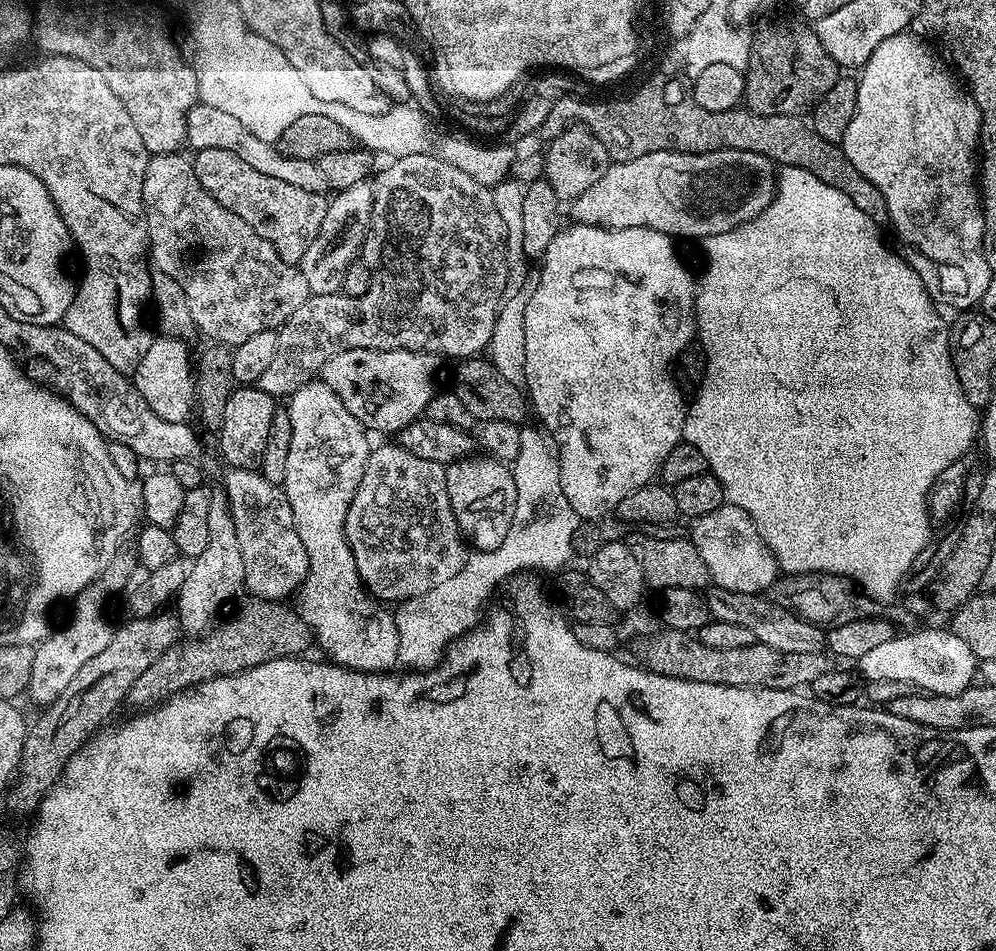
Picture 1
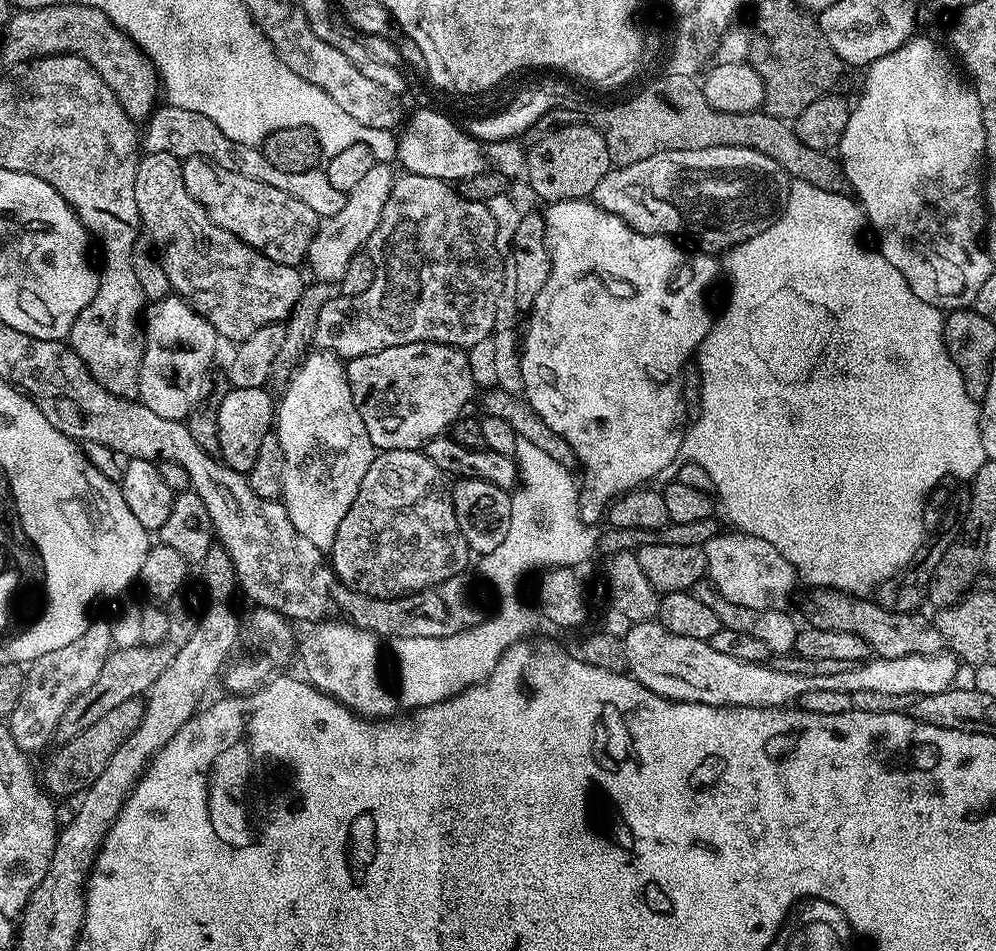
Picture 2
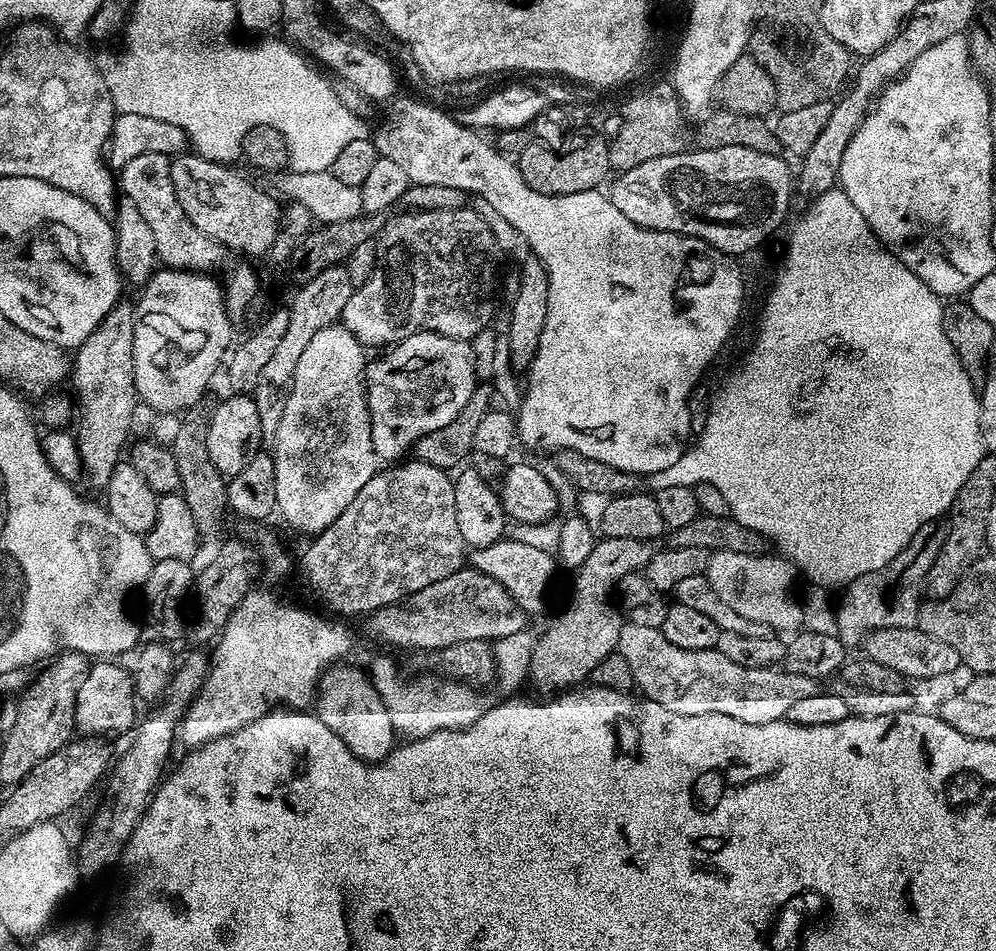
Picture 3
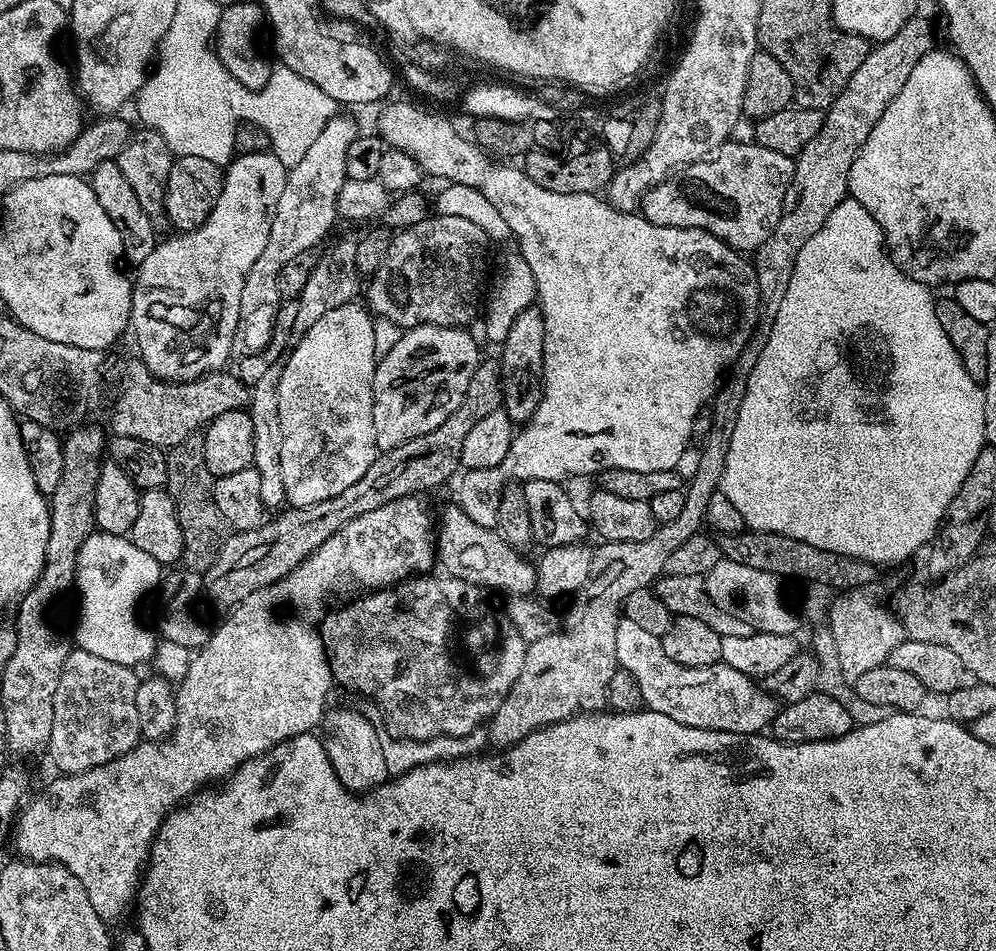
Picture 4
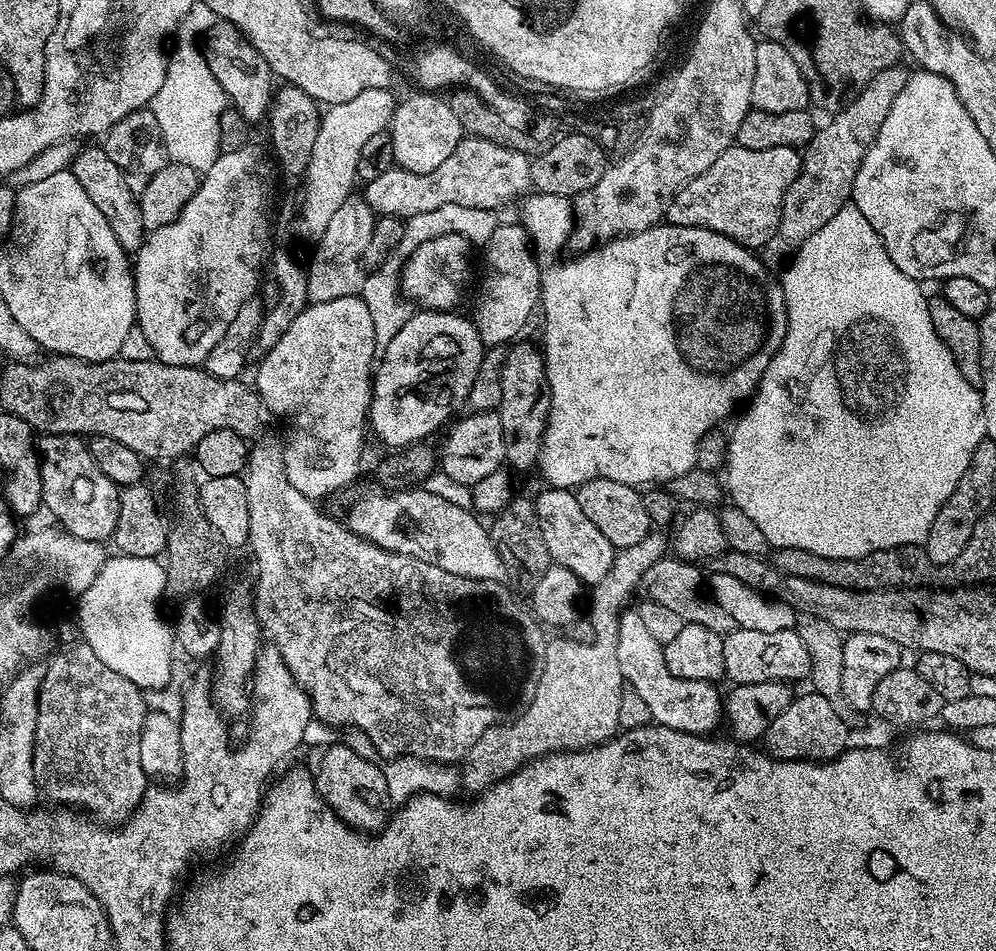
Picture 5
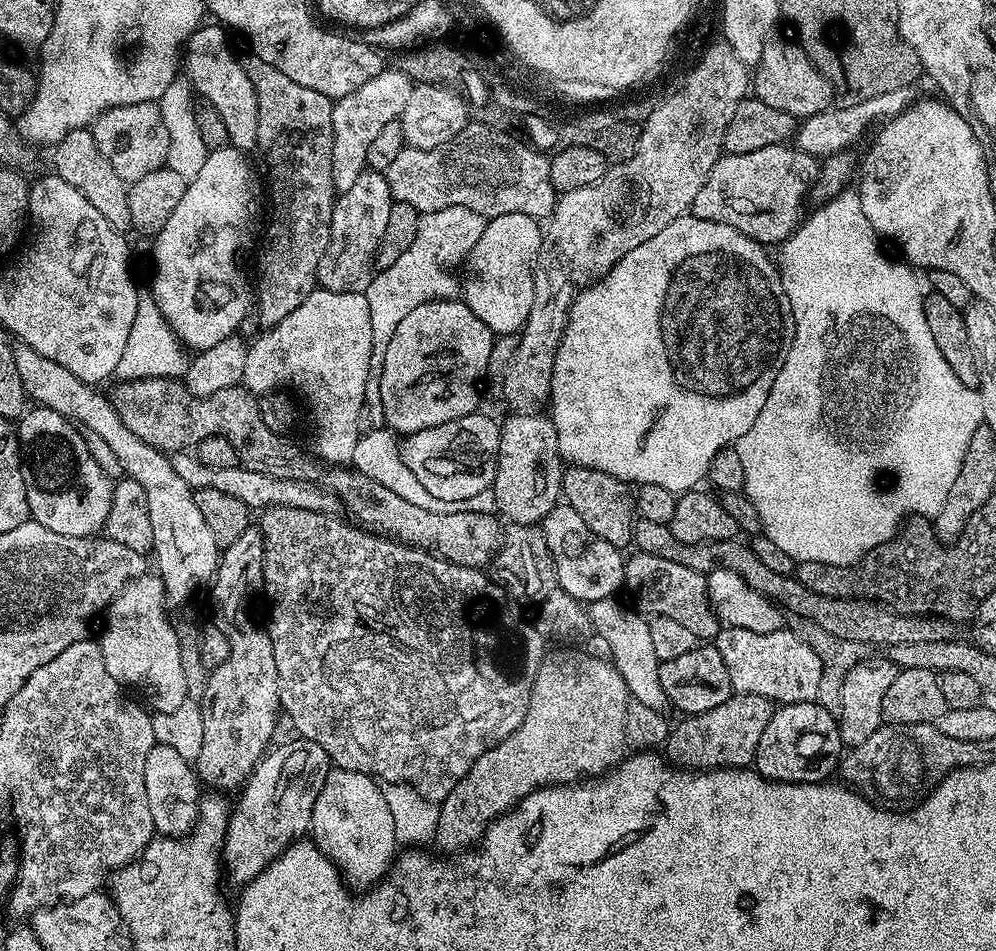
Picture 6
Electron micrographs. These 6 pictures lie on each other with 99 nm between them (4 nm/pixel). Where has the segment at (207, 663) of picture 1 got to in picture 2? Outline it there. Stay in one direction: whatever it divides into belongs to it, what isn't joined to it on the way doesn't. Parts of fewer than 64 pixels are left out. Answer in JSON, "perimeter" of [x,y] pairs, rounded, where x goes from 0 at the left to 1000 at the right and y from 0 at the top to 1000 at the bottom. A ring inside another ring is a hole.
{"perimeter":[[[141,734],[124,737],[76,775],[63,779],[61,787],[49,797],[48,804],[44,808],[44,816],[42,812],[43,828],[56,839],[72,836],[75,838],[91,829],[98,814],[106,810],[106,801],[114,797],[114,789],[118,789],[118,784],[122,784],[122,780],[127,780],[127,776],[131,776],[135,768],[139,768],[145,754],[145,739]]]}

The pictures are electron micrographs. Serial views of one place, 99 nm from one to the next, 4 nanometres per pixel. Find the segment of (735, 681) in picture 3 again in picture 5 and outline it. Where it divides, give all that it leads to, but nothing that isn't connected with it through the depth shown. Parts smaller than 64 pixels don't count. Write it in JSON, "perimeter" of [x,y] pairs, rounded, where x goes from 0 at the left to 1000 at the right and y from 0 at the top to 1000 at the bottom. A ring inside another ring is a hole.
{"perimeter":[[[629,641],[620,654],[620,700],[624,700],[629,719],[641,728],[649,738],[656,758],[673,768],[715,772],[729,753],[729,740],[725,728],[714,715],[690,715],[681,713],[669,705],[669,692],[666,680],[657,675],[657,671],[649,664],[642,642]]]}

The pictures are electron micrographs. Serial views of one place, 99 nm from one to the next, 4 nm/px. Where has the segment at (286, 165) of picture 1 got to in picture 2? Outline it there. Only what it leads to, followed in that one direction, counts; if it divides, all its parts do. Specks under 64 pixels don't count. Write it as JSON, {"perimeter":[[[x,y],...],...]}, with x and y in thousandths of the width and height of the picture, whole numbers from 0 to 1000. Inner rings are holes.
{"perimeter":[[[161,111],[149,123],[143,135],[143,156],[146,161],[166,160],[178,166],[202,164],[211,168],[223,179],[231,179],[235,183],[243,183],[243,187],[255,187],[255,191],[267,191],[267,196],[279,196],[279,200],[287,200],[291,208],[299,208],[299,212],[311,217],[319,229],[328,229],[339,225],[345,216],[346,203],[331,192],[331,187],[320,176],[303,179],[302,182],[291,182],[279,179],[264,164],[260,155],[252,156],[243,149],[235,149],[211,128],[203,120],[195,120],[195,116],[183,116],[172,111]]]}

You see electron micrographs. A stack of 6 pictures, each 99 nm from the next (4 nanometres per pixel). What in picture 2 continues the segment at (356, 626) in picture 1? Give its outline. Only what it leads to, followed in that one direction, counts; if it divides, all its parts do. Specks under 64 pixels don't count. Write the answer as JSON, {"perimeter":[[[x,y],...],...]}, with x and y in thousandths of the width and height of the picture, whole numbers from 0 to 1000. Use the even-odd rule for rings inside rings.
{"perimeter":[[[313,368],[302,377],[299,386],[284,405],[285,413],[279,416],[275,453],[283,469],[283,529],[295,549],[295,557],[322,578],[332,577],[339,552],[347,545],[347,536],[355,532],[363,503],[371,494],[371,486],[378,481],[379,472],[363,448],[363,440],[351,419],[349,389],[346,380],[334,370]],[[332,650],[314,655],[309,666],[303,669],[299,677],[299,694],[305,701],[304,710],[309,718],[314,719],[318,726],[336,734],[341,740],[345,740],[362,755],[372,758],[390,755],[400,744],[400,736],[395,725],[386,720],[386,711],[382,708],[382,677],[379,668],[367,661],[359,660],[348,651]]]}

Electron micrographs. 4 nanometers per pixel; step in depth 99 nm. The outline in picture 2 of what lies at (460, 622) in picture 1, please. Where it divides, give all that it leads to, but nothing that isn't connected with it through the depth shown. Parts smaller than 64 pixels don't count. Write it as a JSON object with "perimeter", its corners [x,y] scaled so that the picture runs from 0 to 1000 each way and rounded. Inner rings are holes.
{"perimeter":[[[519,462],[516,476],[520,497],[520,512],[513,518],[512,553],[508,566],[492,583],[481,586],[482,601],[486,610],[498,621],[502,636],[495,648],[488,647],[480,656],[464,661],[460,666],[448,670],[396,670],[392,673],[394,690],[398,693],[398,719],[396,728],[407,746],[417,747],[451,736],[473,719],[483,719],[494,708],[496,700],[504,692],[504,688],[513,677],[533,670],[538,660],[539,645],[535,636],[526,632],[526,609],[539,599],[548,597],[573,597],[578,593],[586,593],[600,580],[600,564],[593,559],[591,552],[581,543],[582,513],[575,493],[564,490],[564,486],[552,482],[536,465]]]}

